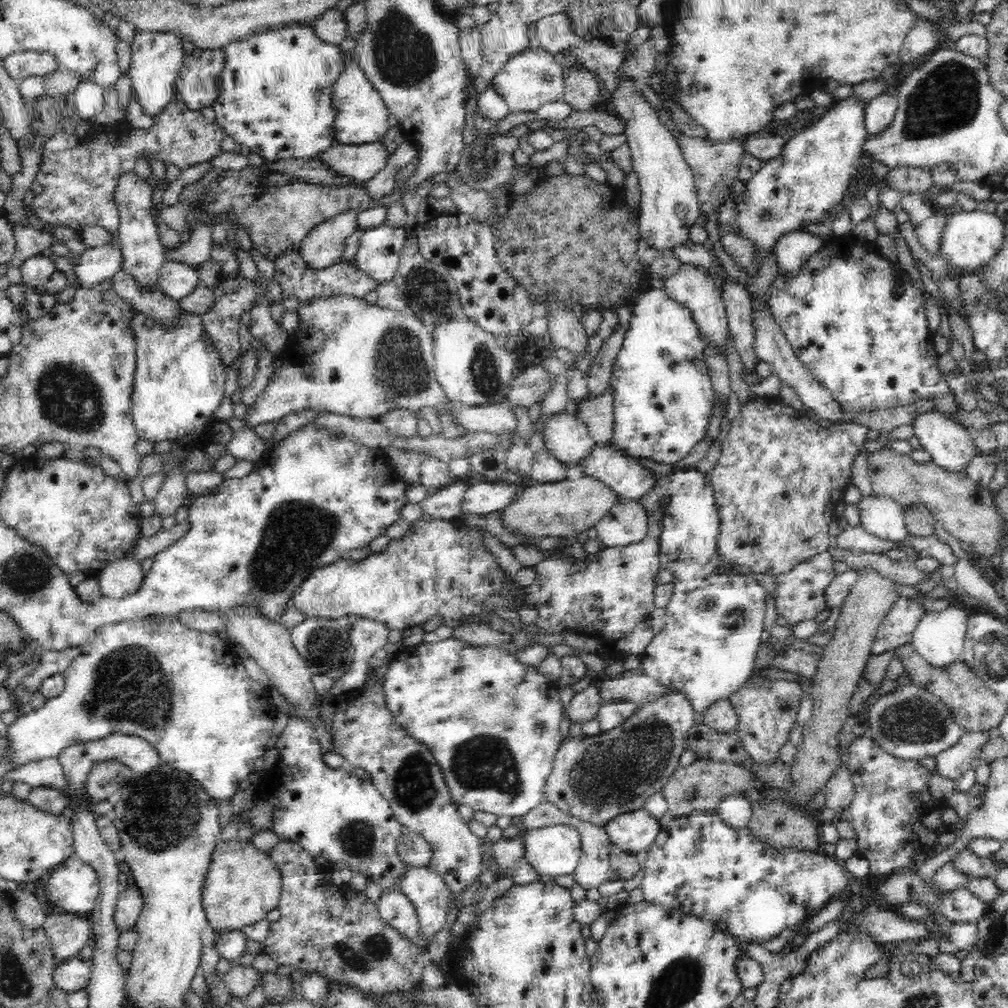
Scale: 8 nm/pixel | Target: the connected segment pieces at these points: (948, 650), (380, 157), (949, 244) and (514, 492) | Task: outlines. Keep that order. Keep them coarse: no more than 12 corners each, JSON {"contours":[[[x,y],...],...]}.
{"contours":[[[968,612],[924,613],[911,642],[932,667],[960,661]],[[382,141],[368,145],[336,142],[316,159],[357,186],[388,160]],[[962,211],[947,218],[938,254],[960,274],[997,252],[1005,221]],[[478,481],[461,498],[461,514],[490,514],[519,494],[515,484]]]}

